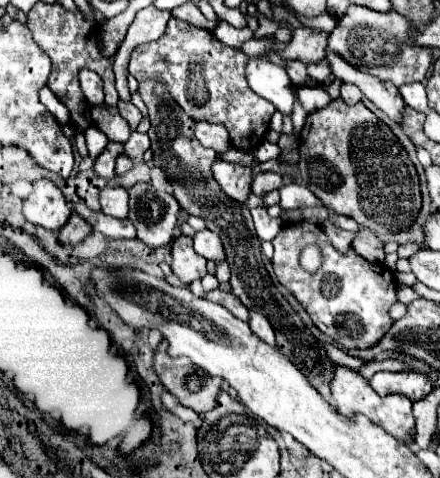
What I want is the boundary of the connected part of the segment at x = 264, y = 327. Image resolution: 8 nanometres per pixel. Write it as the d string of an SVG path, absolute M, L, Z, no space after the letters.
M250 313L250 329L268 345L276 347L276 341L274 341L274 329L272 325L266 321L266 317L262 313Z

